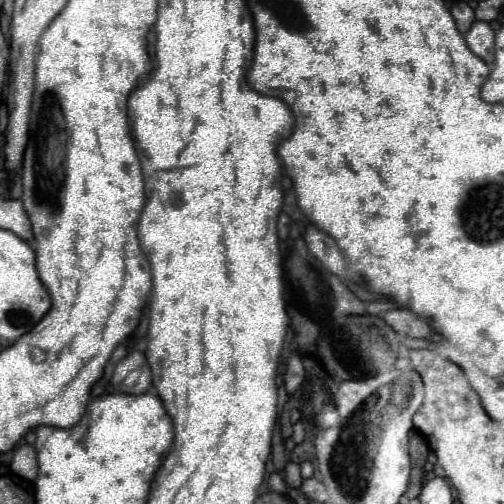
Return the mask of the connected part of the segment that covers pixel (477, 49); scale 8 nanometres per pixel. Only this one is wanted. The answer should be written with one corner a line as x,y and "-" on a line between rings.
476,21
471,30
465,34
465,42
473,54
477,54
487,66
493,64
493,40
495,32
488,22

